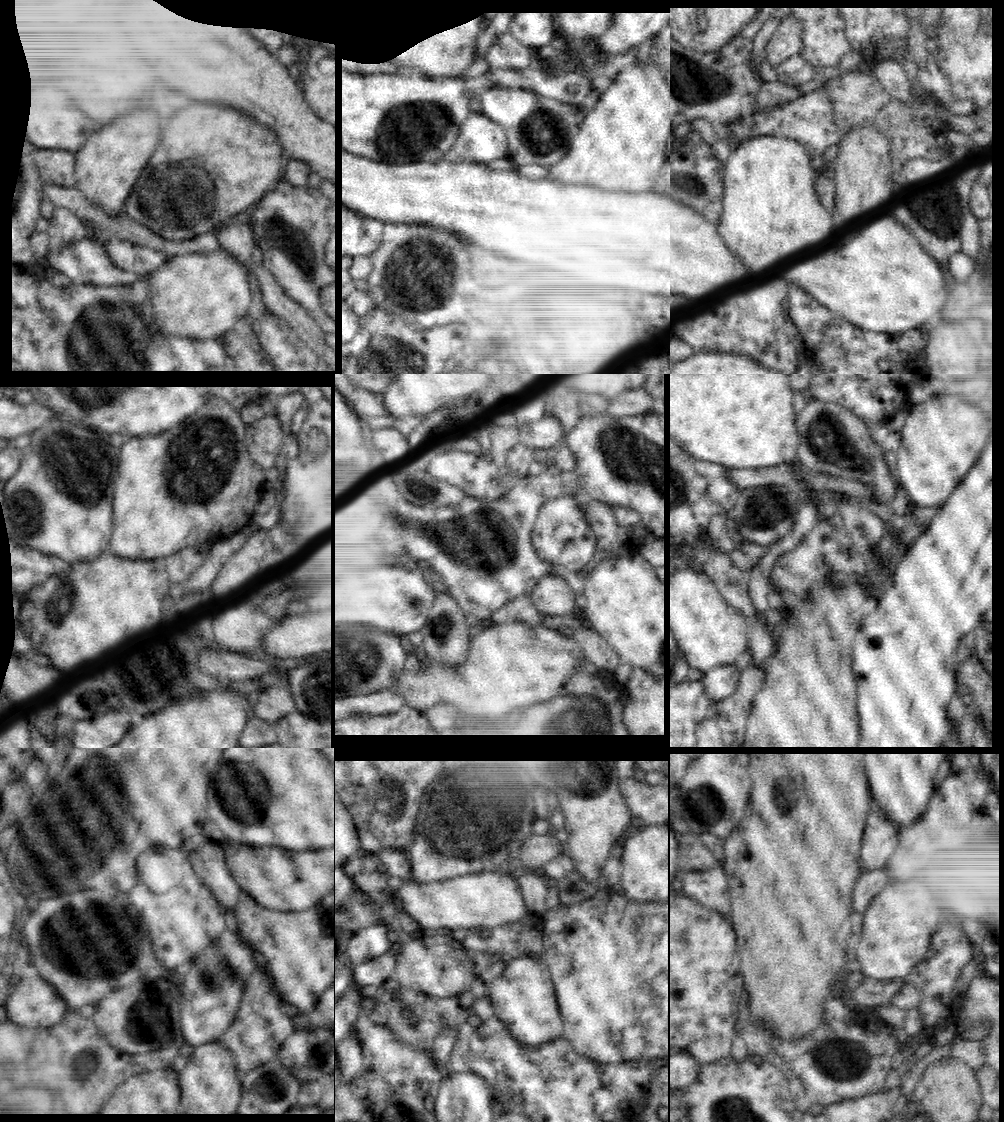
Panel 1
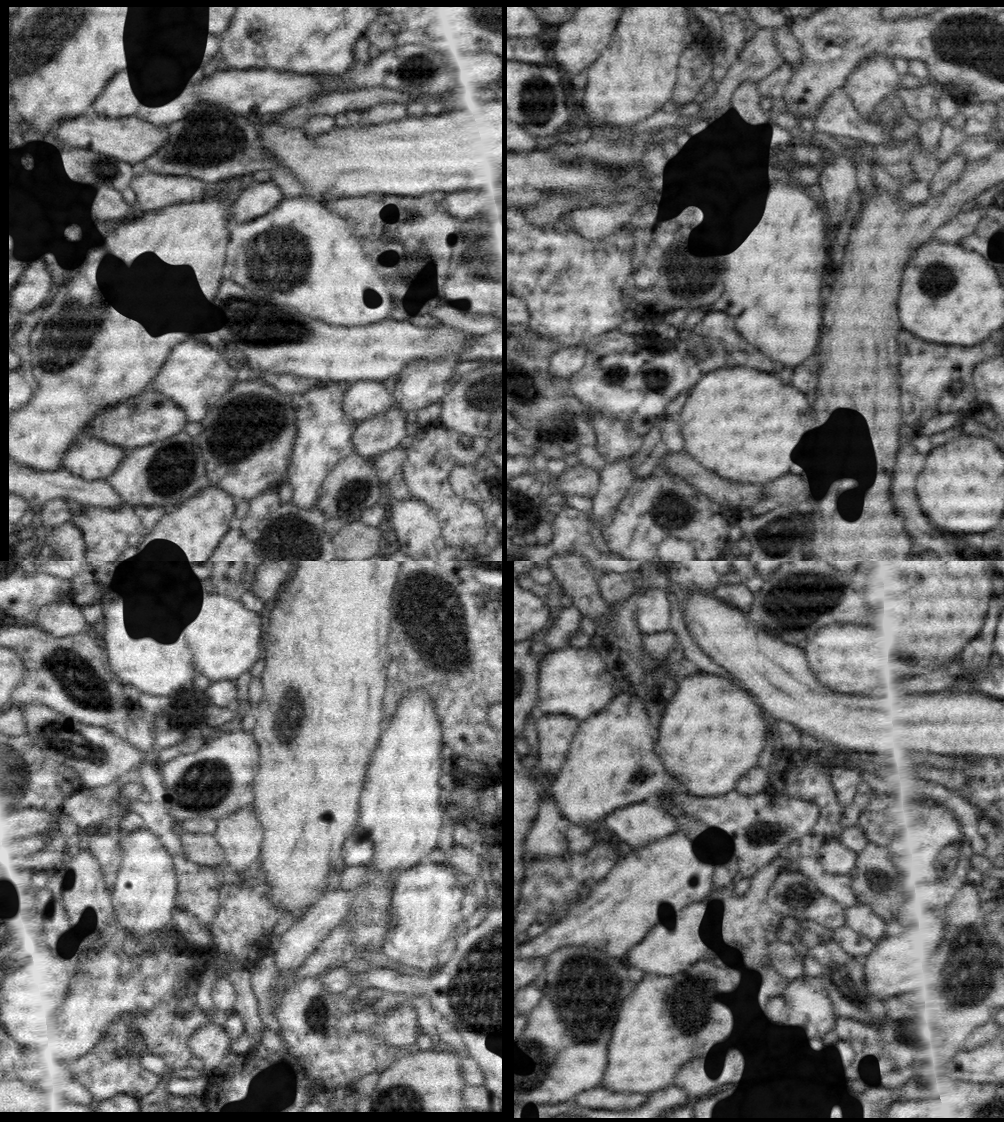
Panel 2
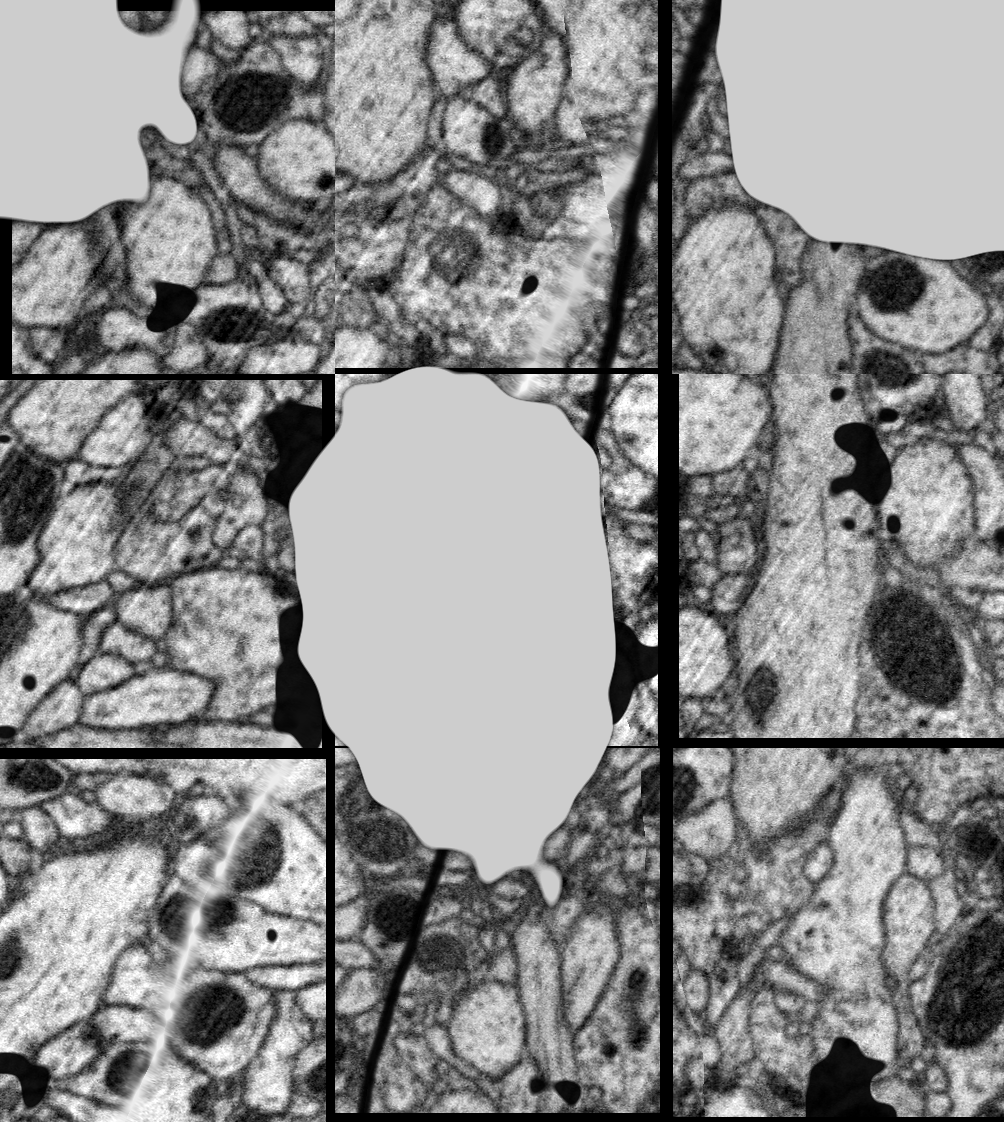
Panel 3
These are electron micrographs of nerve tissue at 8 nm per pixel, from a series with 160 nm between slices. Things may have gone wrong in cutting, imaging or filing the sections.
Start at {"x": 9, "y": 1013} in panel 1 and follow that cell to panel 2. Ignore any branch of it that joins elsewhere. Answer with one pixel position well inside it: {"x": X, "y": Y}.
{"x": 90, "y": 458}

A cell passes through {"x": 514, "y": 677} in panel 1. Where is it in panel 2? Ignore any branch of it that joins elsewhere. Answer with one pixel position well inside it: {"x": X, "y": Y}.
{"x": 463, "y": 150}

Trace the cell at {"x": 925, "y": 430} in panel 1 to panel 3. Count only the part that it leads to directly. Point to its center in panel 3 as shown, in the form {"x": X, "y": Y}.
{"x": 926, "y": 499}

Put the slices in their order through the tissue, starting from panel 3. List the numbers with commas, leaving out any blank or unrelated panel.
3, 2, 1

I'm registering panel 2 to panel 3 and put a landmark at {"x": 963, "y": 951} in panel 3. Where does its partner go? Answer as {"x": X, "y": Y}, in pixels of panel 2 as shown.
{"x": 491, "y": 934}

